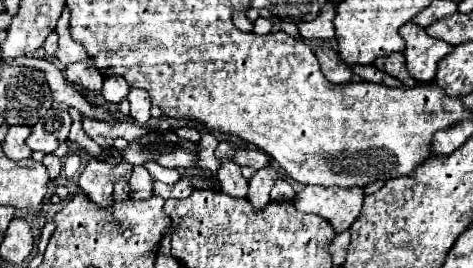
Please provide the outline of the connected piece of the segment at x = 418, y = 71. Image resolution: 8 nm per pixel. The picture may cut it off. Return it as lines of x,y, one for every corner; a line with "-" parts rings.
412,22
400,28
400,36
406,42
404,58
406,58
406,68
410,76
418,82
432,82
438,62
446,54
450,54
452,46
448,42
428,36
424,28
418,28

